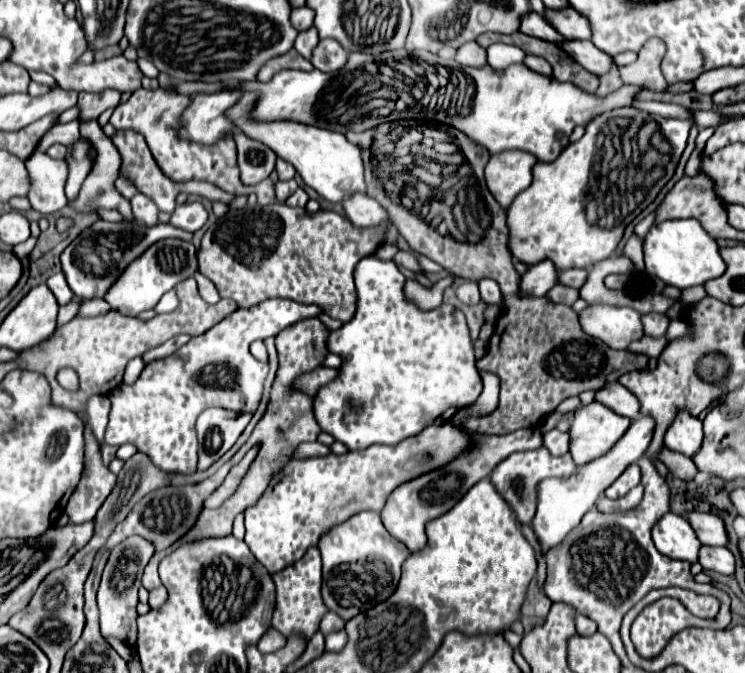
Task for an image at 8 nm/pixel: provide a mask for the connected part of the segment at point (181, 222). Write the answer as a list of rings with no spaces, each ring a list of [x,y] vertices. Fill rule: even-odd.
[[[192,202],[192,204],[178,206],[172,212],[168,224],[182,228],[182,230],[188,230],[188,232],[196,232],[206,224],[206,220],[208,220],[208,212],[204,210],[204,206],[200,202]]]

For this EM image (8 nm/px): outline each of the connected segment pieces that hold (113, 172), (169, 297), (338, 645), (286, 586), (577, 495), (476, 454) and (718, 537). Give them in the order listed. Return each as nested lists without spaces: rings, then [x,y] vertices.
[[[92,120],[92,122],[80,122],[80,136],[96,144],[98,158],[96,158],[96,164],[94,164],[92,174],[84,180],[84,184],[82,184],[82,188],[80,188],[80,192],[78,192],[78,196],[76,196],[72,202],[68,202],[68,206],[70,206],[72,210],[76,210],[76,212],[96,212],[96,210],[102,210],[102,208],[108,208],[108,210],[110,210],[110,208],[116,208],[124,218],[132,220],[132,212],[130,212],[130,208],[128,208],[128,202],[126,202],[126,200],[114,190],[114,186],[112,186],[114,180],[118,178],[118,170],[120,170],[120,154],[116,152],[114,144],[112,144],[112,142],[108,140],[108,136],[102,132],[102,128],[100,128],[100,124],[98,124],[96,120]]]
[[[170,290],[170,292],[166,292],[162,298],[160,298],[160,302],[156,304],[156,314],[162,314],[162,312],[172,312],[172,310],[176,310],[176,306],[178,306],[178,298],[176,298],[176,290]]]
[[[340,630],[340,632],[332,632],[326,636],[326,650],[328,652],[338,652],[346,646],[346,632]]]
[[[310,548],[304,554],[304,558],[300,558],[300,562],[294,562],[292,566],[272,574],[272,580],[276,584],[276,610],[272,616],[272,626],[280,630],[284,636],[298,632],[304,634],[306,638],[312,638],[312,634],[318,630],[322,616],[328,612],[320,596],[322,562],[320,562],[318,548]]]
[[[636,418],[636,420],[632,420],[628,434],[624,434],[624,438],[620,438],[620,442],[616,442],[616,446],[612,446],[612,450],[608,450],[608,454],[604,454],[584,466],[578,466],[576,474],[572,474],[568,478],[548,478],[548,480],[540,482],[538,500],[536,500],[536,514],[532,518],[532,530],[542,546],[542,554],[546,554],[552,546],[560,544],[566,538],[566,534],[580,524],[582,516],[596,504],[600,494],[632,462],[636,462],[638,458],[644,456],[644,452],[648,450],[648,444],[652,440],[652,432],[654,432],[652,418]]]
[[[538,428],[532,430],[516,430],[512,434],[504,436],[480,436],[476,438],[480,446],[472,450],[472,454],[464,454],[464,458],[456,458],[456,462],[448,462],[444,470],[432,470],[432,474],[422,474],[420,478],[414,478],[412,482],[400,484],[392,494],[388,496],[388,502],[382,510],[382,524],[386,530],[406,544],[410,552],[418,552],[426,546],[426,534],[424,526],[428,520],[442,516],[448,512],[460,498],[482,478],[488,478],[496,464],[500,464],[504,458],[508,458],[512,452],[520,450],[534,450],[542,446],[542,434]]]
[[[686,512],[684,518],[696,530],[696,536],[700,538],[702,544],[706,546],[726,546],[726,532],[724,532],[724,522],[708,512]]]

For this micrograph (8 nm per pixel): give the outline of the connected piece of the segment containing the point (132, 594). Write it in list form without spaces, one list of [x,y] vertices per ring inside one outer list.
[[[128,536],[124,542],[112,548],[98,590],[99,625],[102,636],[116,636],[120,640],[124,638],[130,644],[136,642],[138,588],[142,584],[144,566],[152,558],[152,554],[154,554],[154,544],[140,536]]]

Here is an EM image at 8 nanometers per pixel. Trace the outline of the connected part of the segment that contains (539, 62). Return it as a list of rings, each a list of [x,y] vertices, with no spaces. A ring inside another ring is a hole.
[[[526,56],[526,58],[524,58],[524,64],[526,64],[530,70],[534,70],[534,72],[552,76],[552,68],[550,68],[550,64],[548,64],[544,58],[540,58],[540,56]]]

